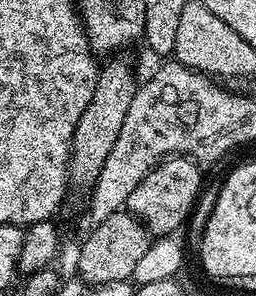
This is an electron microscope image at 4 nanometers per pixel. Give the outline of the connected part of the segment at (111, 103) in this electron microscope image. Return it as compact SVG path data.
M112 62L99 69L94 96L90 96L90 104L86 104L86 112L82 112L82 117L78 119L78 128L74 128L72 137L68 177L73 187L88 188L98 180L98 172L102 172L102 164L106 164L106 156L110 156L110 148L114 148L118 132L122 132L122 120L126 120L130 100L134 100L136 95L138 82L135 78L136 74L128 62Z

